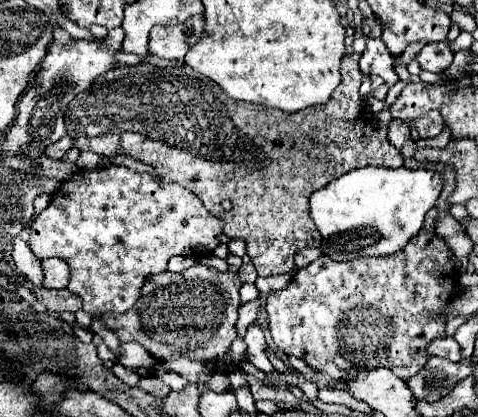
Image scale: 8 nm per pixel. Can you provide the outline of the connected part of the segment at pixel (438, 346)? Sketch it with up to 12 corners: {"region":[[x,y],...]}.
{"region":[[451,336],[431,340],[429,356],[461,360],[461,348]]}

